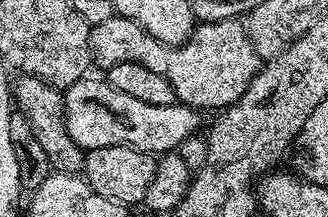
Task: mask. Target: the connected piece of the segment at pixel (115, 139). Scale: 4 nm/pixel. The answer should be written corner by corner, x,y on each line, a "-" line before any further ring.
86,77
75,81
63,91
67,133
71,141
75,141
75,145
79,145
82,151
107,149
107,145
123,145
131,149
139,149
144,155
156,157
165,154
166,151
176,151
180,143
187,141
187,137
198,134
200,127
197,126
200,125
201,119
194,108
186,107
184,103
178,102
171,105
147,105
147,101
138,101
128,93
115,89
104,78
93,78

